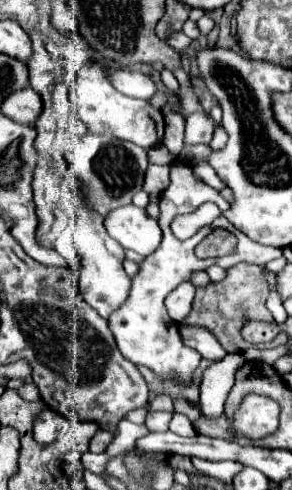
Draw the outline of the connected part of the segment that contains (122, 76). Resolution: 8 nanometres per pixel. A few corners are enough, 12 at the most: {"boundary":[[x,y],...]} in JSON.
{"boundary":[[111,70],[109,82],[121,94],[151,98],[157,90],[149,76]]}

